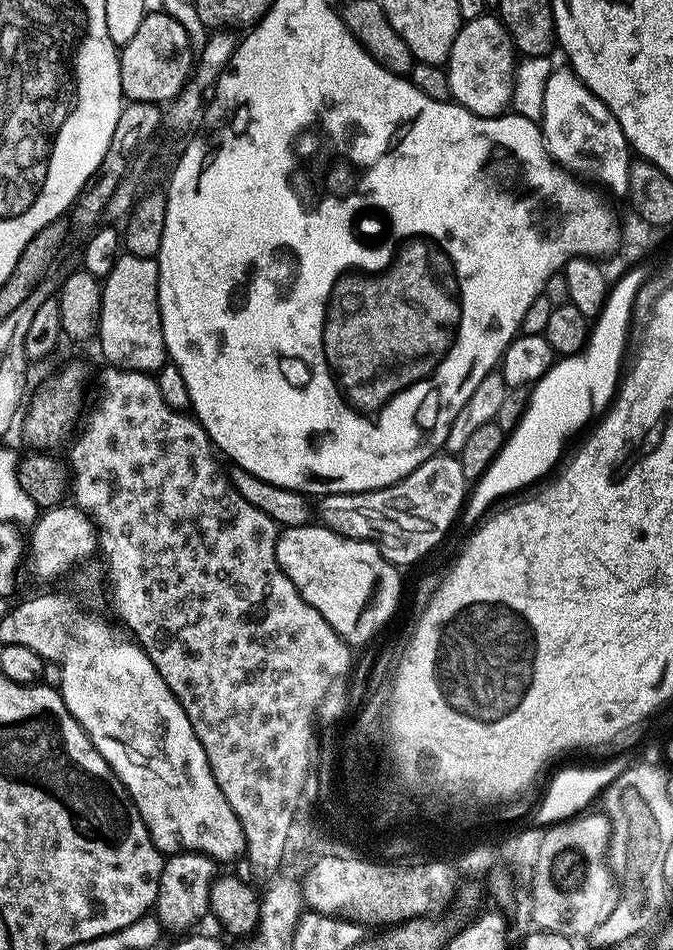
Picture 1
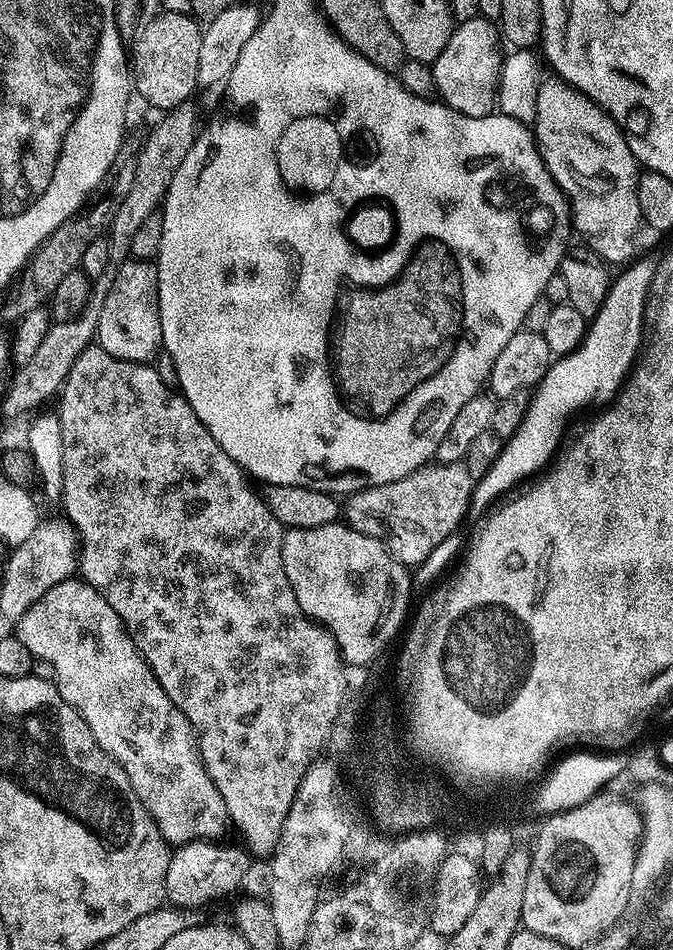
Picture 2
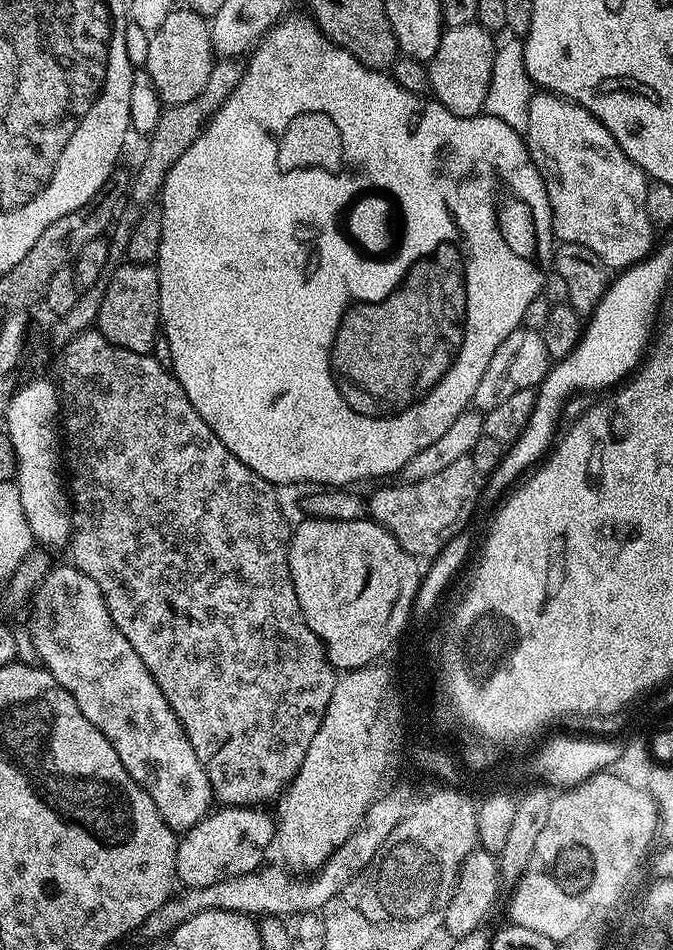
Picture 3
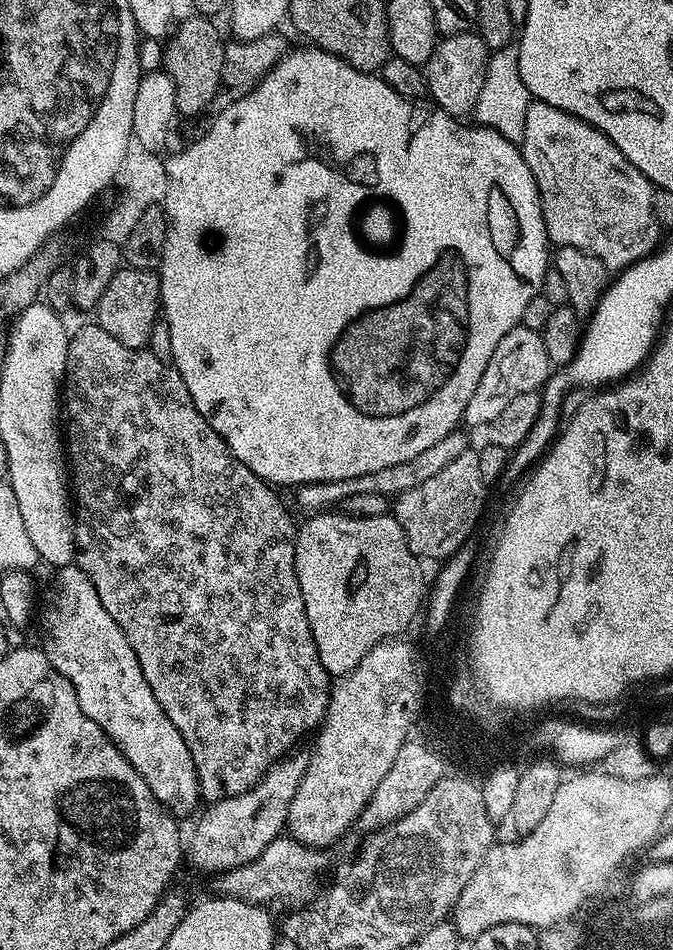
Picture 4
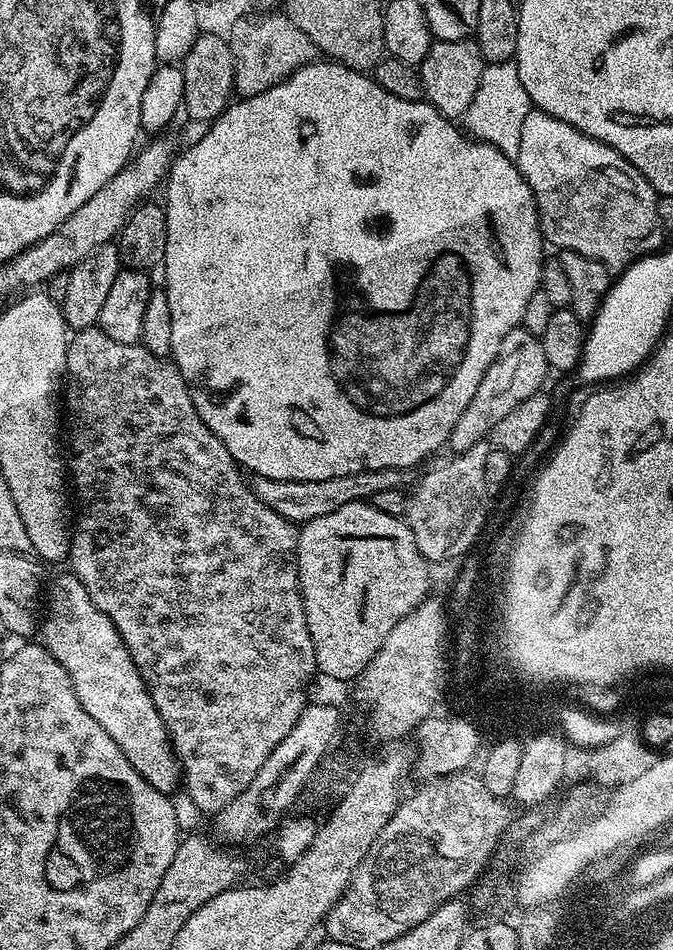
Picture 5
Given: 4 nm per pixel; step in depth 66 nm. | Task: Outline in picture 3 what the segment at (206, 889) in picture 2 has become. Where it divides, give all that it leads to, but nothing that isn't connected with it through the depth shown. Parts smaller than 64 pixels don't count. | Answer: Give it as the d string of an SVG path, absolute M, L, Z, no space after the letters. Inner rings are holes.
M220 806L179 837L176 845L176 878L185 889L214 886L222 878L256 871L265 863L268 847L276 838L273 813L260 806Z

